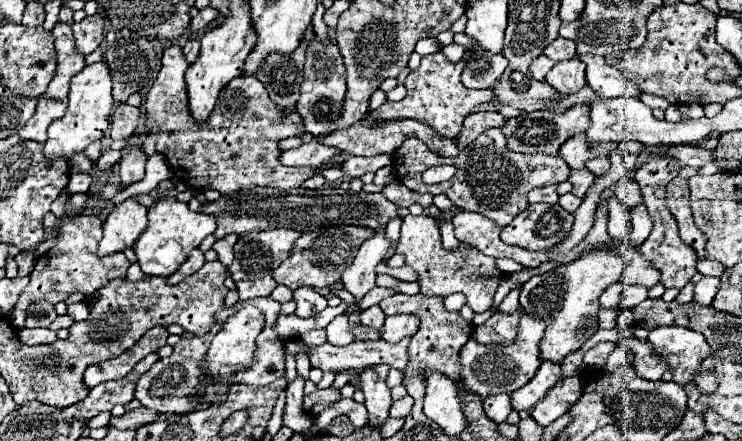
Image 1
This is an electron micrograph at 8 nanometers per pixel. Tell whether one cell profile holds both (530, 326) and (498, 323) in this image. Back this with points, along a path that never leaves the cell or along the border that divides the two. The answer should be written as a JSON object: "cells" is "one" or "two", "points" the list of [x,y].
{"cells":"two","points":[[473,338],[478,343],[483,343],[484,345],[513,345],[518,336],[520,319],[525,314]]}

